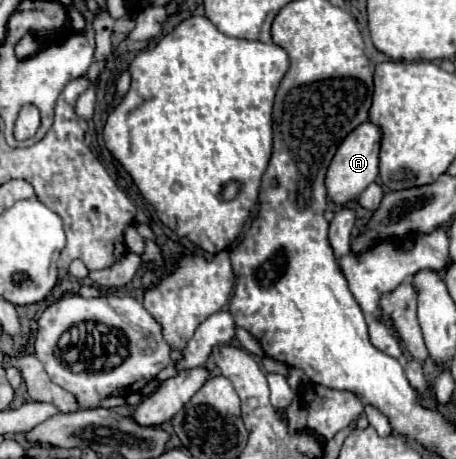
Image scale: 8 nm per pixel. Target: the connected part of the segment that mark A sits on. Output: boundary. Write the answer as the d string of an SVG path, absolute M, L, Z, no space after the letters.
M365 121L361 123L361 127L357 127L357 131L349 133L349 139L345 139L345 143L341 143L341 147L337 149L337 155L333 157L333 163L329 163L329 171L327 171L327 193L335 203L347 203L355 197L359 197L367 185L371 185L373 181L377 181L379 177L379 149L381 149L381 127Z

